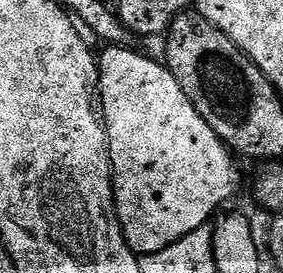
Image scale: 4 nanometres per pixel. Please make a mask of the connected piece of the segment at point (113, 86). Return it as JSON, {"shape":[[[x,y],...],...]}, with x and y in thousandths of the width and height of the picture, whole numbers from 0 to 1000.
{"shape":[[[382,172],[367,187],[346,209],[346,385],[360,403],[367,469],[382,480],[410,784],[470,927],[555,927],[753,806],[749,777],[830,714],[848,678],[848,619],[806,535],[739,465],[728,436],[700,421],[657,333],[629,319],[629,289],[615,289],[590,234],[565,227],[562,238],[544,212],[481,194],[477,176]]]}

